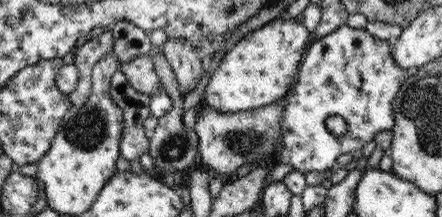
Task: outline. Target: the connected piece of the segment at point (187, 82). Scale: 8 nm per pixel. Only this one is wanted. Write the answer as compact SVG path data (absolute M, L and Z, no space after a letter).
M168 38L163 54L173 68L174 76L184 95L195 89L202 78L202 61L199 53L183 38Z

